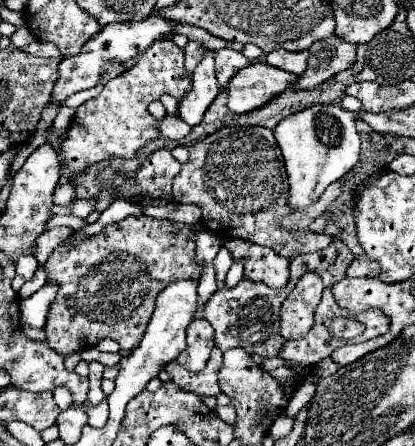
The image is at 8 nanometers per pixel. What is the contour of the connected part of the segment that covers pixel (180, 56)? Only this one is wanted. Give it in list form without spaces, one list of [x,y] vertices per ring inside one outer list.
[[[160,39],[160,41],[154,41],[142,57],[138,57],[138,61],[128,67],[124,73],[120,73],[118,77],[110,79],[102,93],[86,103],[82,103],[78,109],[76,109],[76,115],[72,119],[72,125],[68,129],[68,139],[62,143],[62,157],[64,157],[64,163],[68,163],[68,171],[74,173],[74,171],[80,171],[84,169],[86,165],[92,165],[92,163],[100,163],[100,161],[106,161],[108,157],[116,155],[116,157],[134,157],[136,151],[140,147],[144,147],[150,139],[154,137],[166,137],[166,139],[176,139],[180,141],[182,137],[186,137],[190,133],[190,125],[186,125],[179,115],[169,115],[163,119],[154,119],[150,113],[148,113],[148,103],[162,97],[164,93],[168,95],[186,95],[188,89],[190,89],[190,73],[184,69],[184,53],[182,49],[178,49],[176,45],[172,45],[170,39]]]

